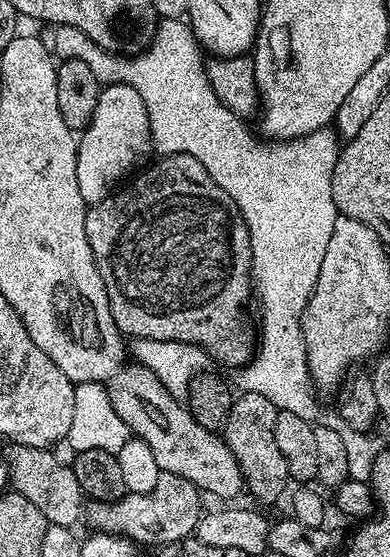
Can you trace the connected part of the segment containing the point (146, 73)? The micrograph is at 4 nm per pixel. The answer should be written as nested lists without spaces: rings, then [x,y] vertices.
[[[183,18],[160,19],[152,44],[139,55],[107,51],[99,47],[82,29],[57,26],[50,38],[50,47],[61,60],[86,61],[98,77],[101,85],[125,83],[138,89],[138,97],[146,101],[146,113],[150,117],[152,146],[161,156],[189,155],[202,161],[202,169],[214,177],[214,181],[232,199],[244,214],[252,246],[252,286],[255,298],[260,299],[260,323],[258,319],[258,346],[249,363],[239,368],[235,386],[241,392],[262,393],[277,409],[289,411],[297,417],[316,421],[320,415],[320,403],[316,400],[317,388],[308,372],[308,354],[302,337],[300,318],[316,288],[318,269],[322,269],[322,257],[326,257],[326,245],[330,245],[330,233],[334,233],[334,221],[338,217],[332,196],[332,174],[341,144],[335,130],[314,131],[297,139],[261,141],[248,132],[249,124],[238,118],[222,101],[218,101],[208,80],[208,68],[202,48],[196,42],[196,34]]]

